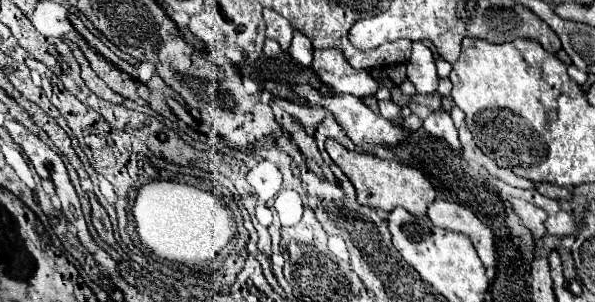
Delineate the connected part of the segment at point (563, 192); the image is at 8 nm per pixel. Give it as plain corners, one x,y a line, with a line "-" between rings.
536,183
536,191
540,191
544,197
550,197
550,199
570,199
570,189
566,187
556,187
556,185
550,185
550,183

